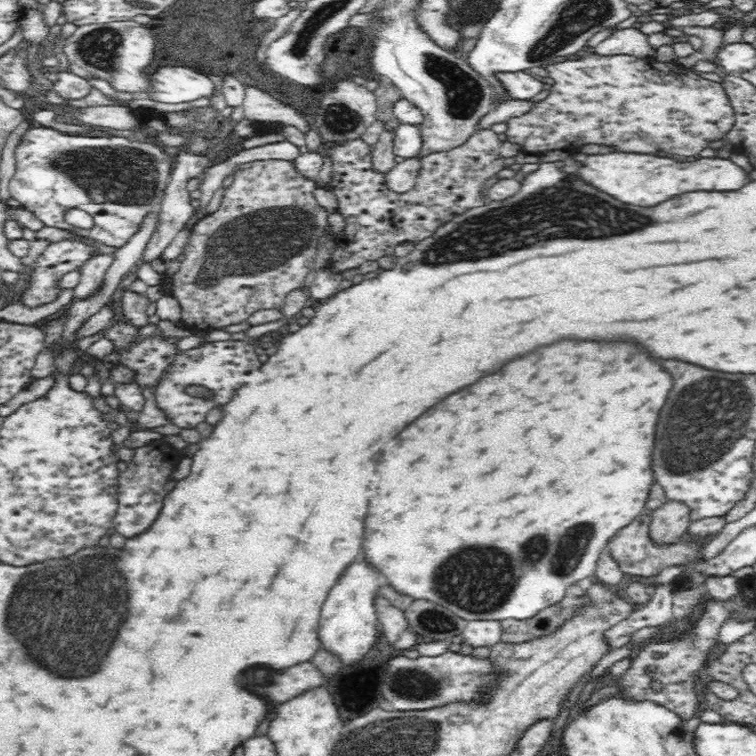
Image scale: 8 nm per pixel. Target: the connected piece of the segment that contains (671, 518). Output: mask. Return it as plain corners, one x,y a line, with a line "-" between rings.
668,499
662,506
650,512
650,534
660,543
674,542
687,536
691,523
690,507
686,502

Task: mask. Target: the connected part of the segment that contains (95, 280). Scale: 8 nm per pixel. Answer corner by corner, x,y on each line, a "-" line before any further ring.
94,251
90,258
82,263
77,272
78,282
70,294
71,298
88,296
94,292
100,286
104,271
108,268
110,261
111,255

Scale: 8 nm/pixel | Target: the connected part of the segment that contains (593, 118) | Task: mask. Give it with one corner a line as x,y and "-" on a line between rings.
580,55
579,57
569,58
547,66
548,81
552,82
549,95
536,104
534,110
524,114
524,116
510,119
507,122
506,136
507,141
512,144
519,144
521,151
526,153
542,154
553,150
562,150
570,152
570,148
580,148
584,144
608,144
608,146
616,146
622,152
652,152
652,150
664,150
668,154
678,154
678,156
694,156
696,152
700,152
710,140
723,140
724,133
730,128
733,121
733,112
731,111
726,95
722,92
720,85
717,82
704,79
691,70
680,65
679,62
664,63
658,62
656,59
647,57
646,59
638,60
633,56
628,55
612,55
612,56
592,56

